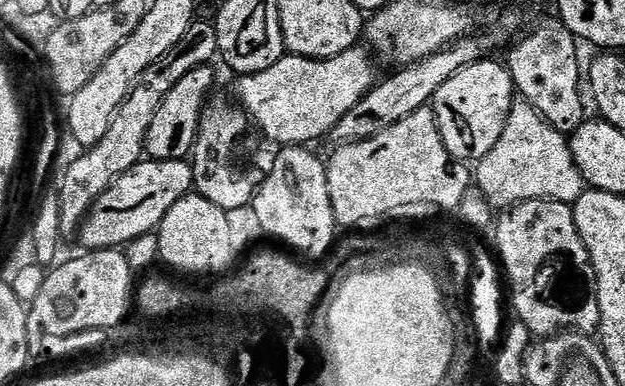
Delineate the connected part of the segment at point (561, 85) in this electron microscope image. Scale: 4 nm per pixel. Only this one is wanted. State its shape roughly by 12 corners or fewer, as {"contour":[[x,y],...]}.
{"contour":[[560,18],[518,38],[516,94],[562,133],[587,118],[578,40]]}

